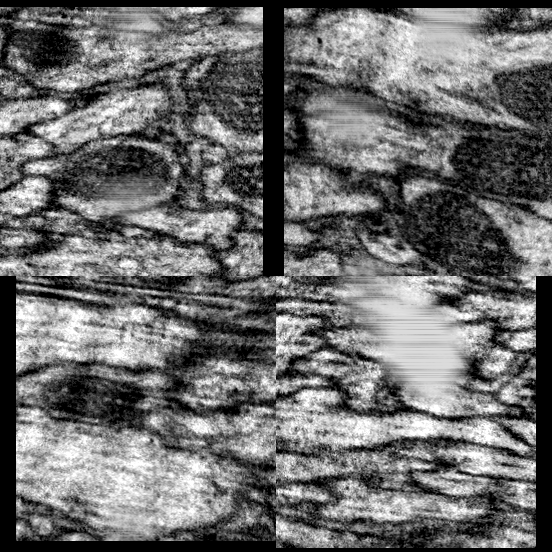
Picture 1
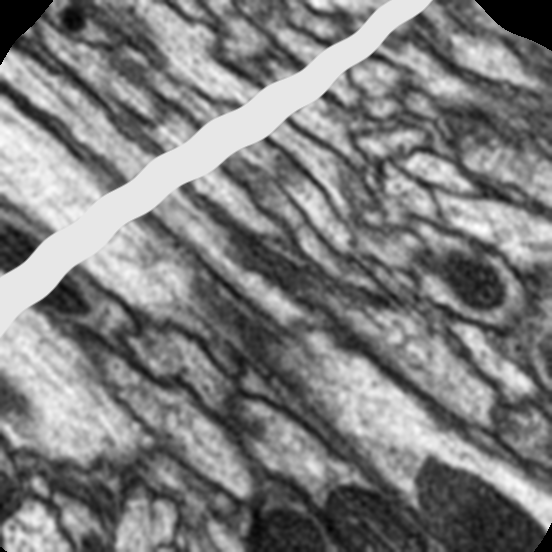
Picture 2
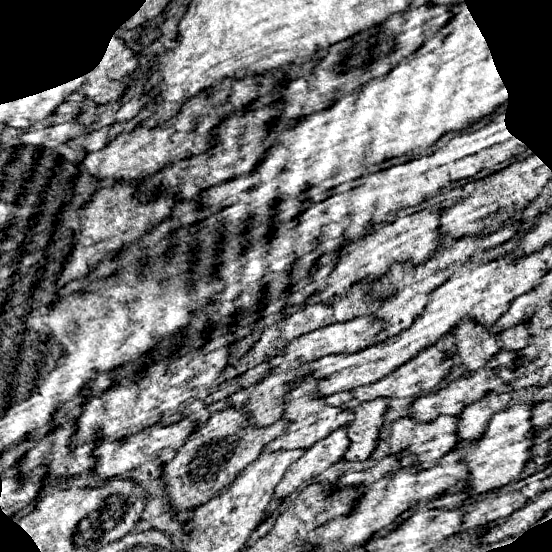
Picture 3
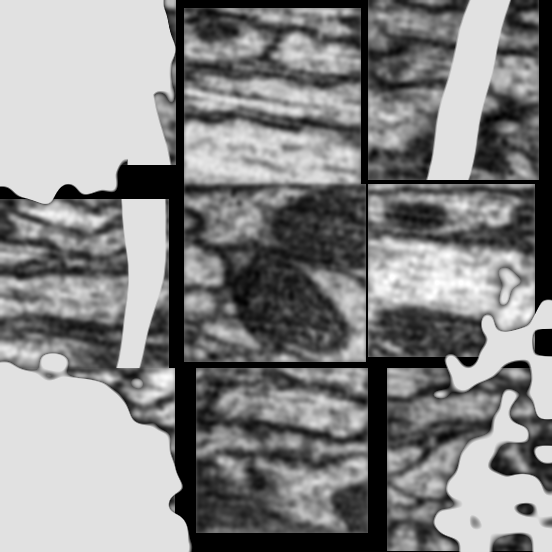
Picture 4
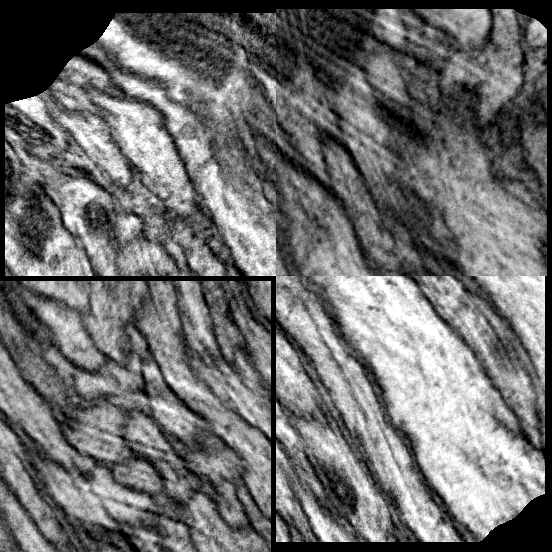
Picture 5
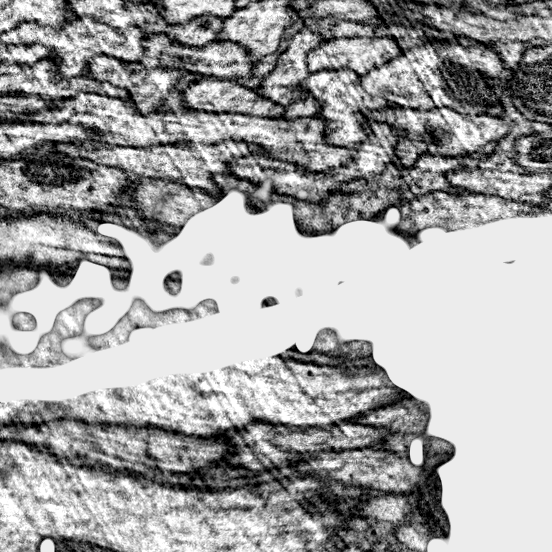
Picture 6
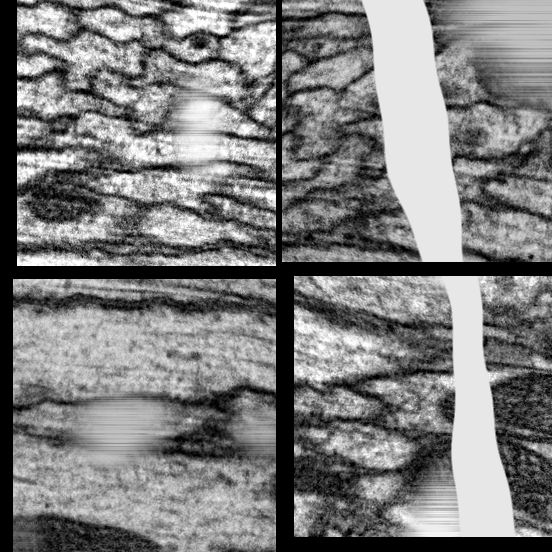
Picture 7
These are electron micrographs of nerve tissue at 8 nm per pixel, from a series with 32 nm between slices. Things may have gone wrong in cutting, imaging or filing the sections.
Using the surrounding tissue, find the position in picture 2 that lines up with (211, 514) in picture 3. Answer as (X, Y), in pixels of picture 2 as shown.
(521, 258)

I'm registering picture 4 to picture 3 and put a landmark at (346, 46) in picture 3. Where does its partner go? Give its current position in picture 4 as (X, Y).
(431, 233)

